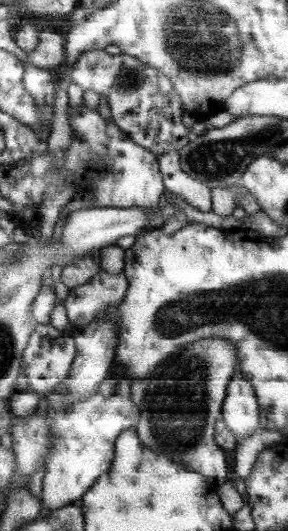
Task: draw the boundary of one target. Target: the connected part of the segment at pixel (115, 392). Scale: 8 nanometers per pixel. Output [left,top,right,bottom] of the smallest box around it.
[41,363,138,511]

